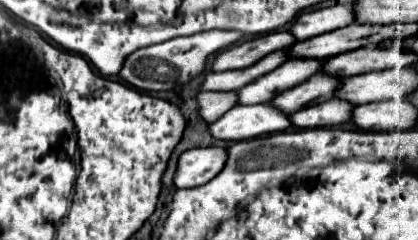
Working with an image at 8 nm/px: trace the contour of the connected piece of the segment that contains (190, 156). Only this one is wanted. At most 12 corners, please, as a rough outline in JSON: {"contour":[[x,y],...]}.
{"contour":[[225,148],[181,154],[175,188],[207,184],[225,166]]}

